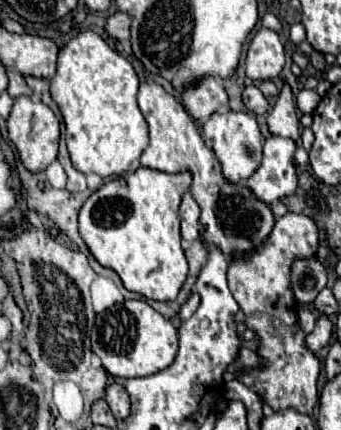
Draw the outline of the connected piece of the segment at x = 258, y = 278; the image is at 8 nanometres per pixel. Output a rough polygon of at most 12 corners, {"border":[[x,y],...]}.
{"border":[[288,212],[228,286],[266,370],[238,380],[274,412],[312,414],[320,360],[286,286],[316,254],[316,222]]}

